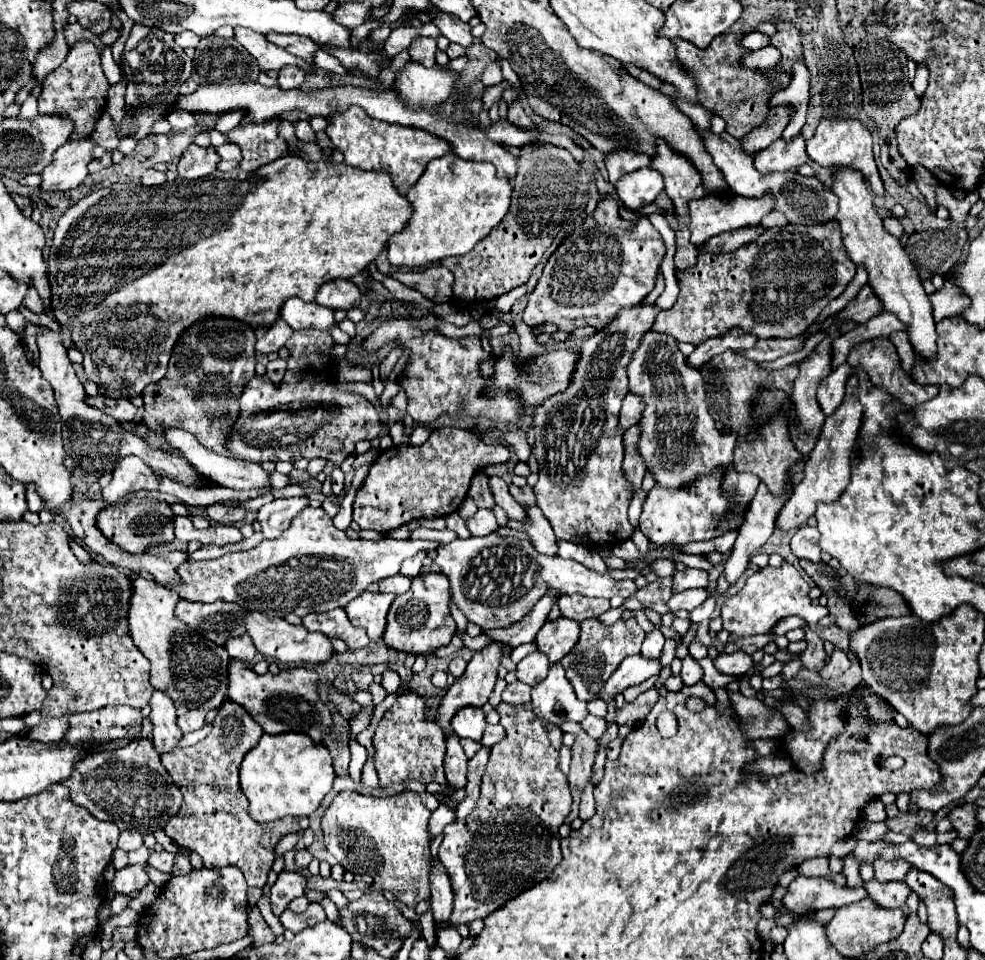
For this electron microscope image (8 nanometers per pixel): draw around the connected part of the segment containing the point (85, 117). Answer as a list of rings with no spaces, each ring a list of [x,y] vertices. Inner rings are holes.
[[[78,41],[70,49],[66,61],[56,67],[42,83],[42,93],[38,97],[38,113],[58,113],[68,115],[74,123],[74,135],[72,139],[82,139],[94,131],[96,121],[104,113],[106,107],[106,93],[108,93],[108,79],[102,73],[100,67],[100,55],[92,41]]]

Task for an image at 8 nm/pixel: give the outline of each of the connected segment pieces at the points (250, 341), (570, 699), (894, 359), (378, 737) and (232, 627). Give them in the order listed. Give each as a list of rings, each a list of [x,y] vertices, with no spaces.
[[[208,317],[188,327],[172,349],[166,375],[142,393],[146,405],[142,421],[154,431],[152,437],[146,437],[146,443],[154,449],[172,451],[160,435],[164,427],[180,427],[194,433],[206,449],[226,455],[224,443],[240,411],[238,397],[254,377],[254,343],[254,329],[238,319]]]
[[[560,663],[552,665],[548,677],[532,687],[532,707],[540,719],[558,727],[564,721],[580,723],[588,715],[586,703],[576,699]]]
[[[880,337],[880,339],[870,339],[868,343],[860,343],[856,347],[852,347],[850,355],[848,355],[848,363],[852,367],[862,367],[870,381],[876,385],[876,387],[882,387],[886,389],[894,399],[902,401],[904,405],[908,407],[916,407],[928,399],[932,399],[932,395],[938,393],[938,387],[936,385],[918,385],[912,375],[908,375],[902,365],[900,365],[900,359],[898,359],[898,353],[896,353],[896,347],[894,343],[888,339],[888,337]]]
[[[406,691],[398,697],[394,707],[390,707],[382,721],[378,723],[372,745],[374,745],[374,767],[378,771],[380,787],[388,787],[390,783],[404,783],[408,779],[416,779],[422,783],[440,783],[446,789],[446,777],[442,759],[446,753],[446,739],[440,727],[428,719],[428,707],[424,697],[418,691]]]
[[[180,601],[176,607],[176,617],[188,623],[192,629],[202,633],[216,645],[224,645],[232,637],[246,635],[244,627],[246,609],[228,601],[214,603],[188,603]]]

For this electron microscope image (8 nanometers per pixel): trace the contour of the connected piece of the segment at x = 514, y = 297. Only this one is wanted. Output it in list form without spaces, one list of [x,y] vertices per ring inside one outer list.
[[[526,284],[518,286],[512,291],[509,291],[508,293],[505,293],[504,295],[498,297],[495,301],[495,307],[497,307],[497,309],[503,312],[507,312],[512,308],[514,303],[520,298],[522,298],[526,293],[527,293]]]

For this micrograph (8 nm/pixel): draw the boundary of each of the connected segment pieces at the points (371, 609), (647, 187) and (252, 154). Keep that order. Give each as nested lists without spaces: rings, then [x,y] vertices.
[[[364,591],[364,595],[356,597],[344,609],[346,609],[352,625],[366,629],[372,643],[382,643],[386,615],[388,615],[392,601],[394,601],[394,595],[384,595],[384,593],[372,595],[372,593]]]
[[[648,167],[624,175],[616,185],[618,197],[622,199],[628,211],[638,211],[640,207],[652,203],[662,189],[664,189],[662,175]]]
[[[272,117],[260,125],[246,125],[246,127],[234,127],[228,133],[228,141],[240,145],[242,149],[242,161],[240,169],[244,171],[256,171],[260,165],[274,161],[288,153],[288,145],[278,135],[278,117]]]

